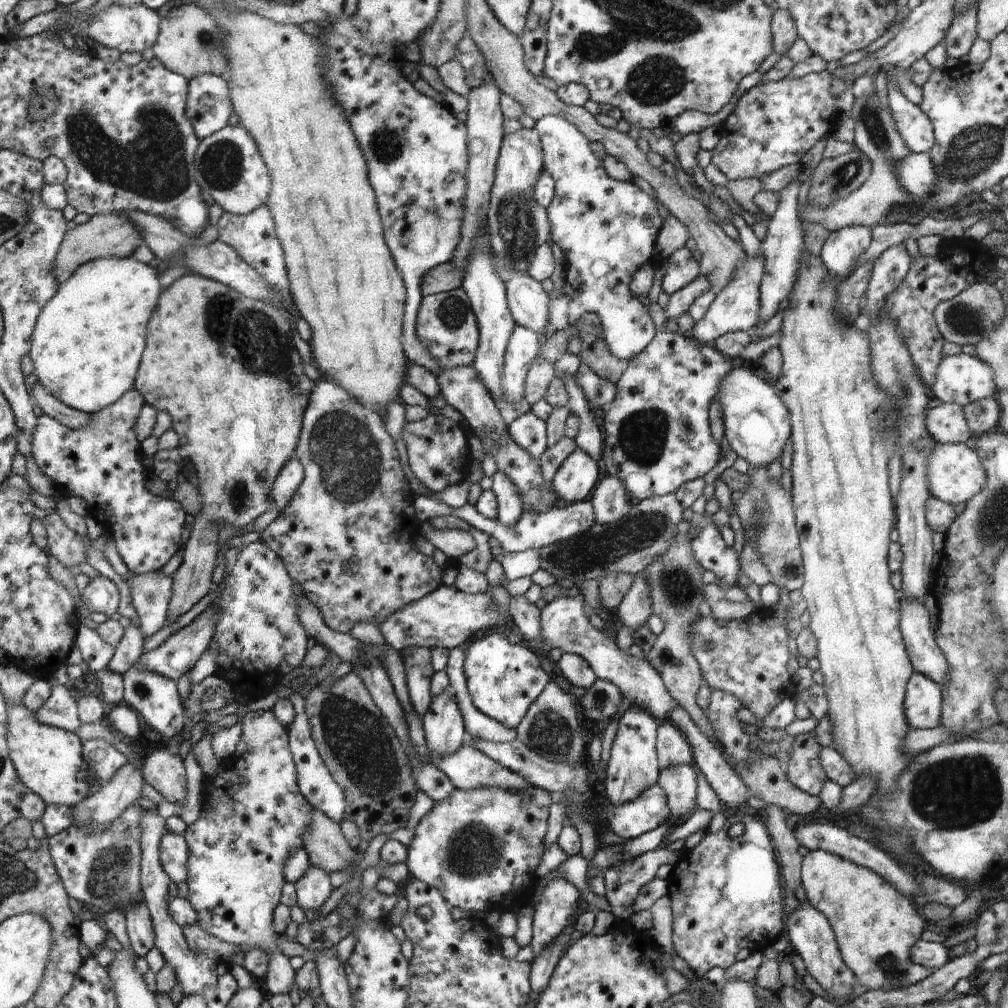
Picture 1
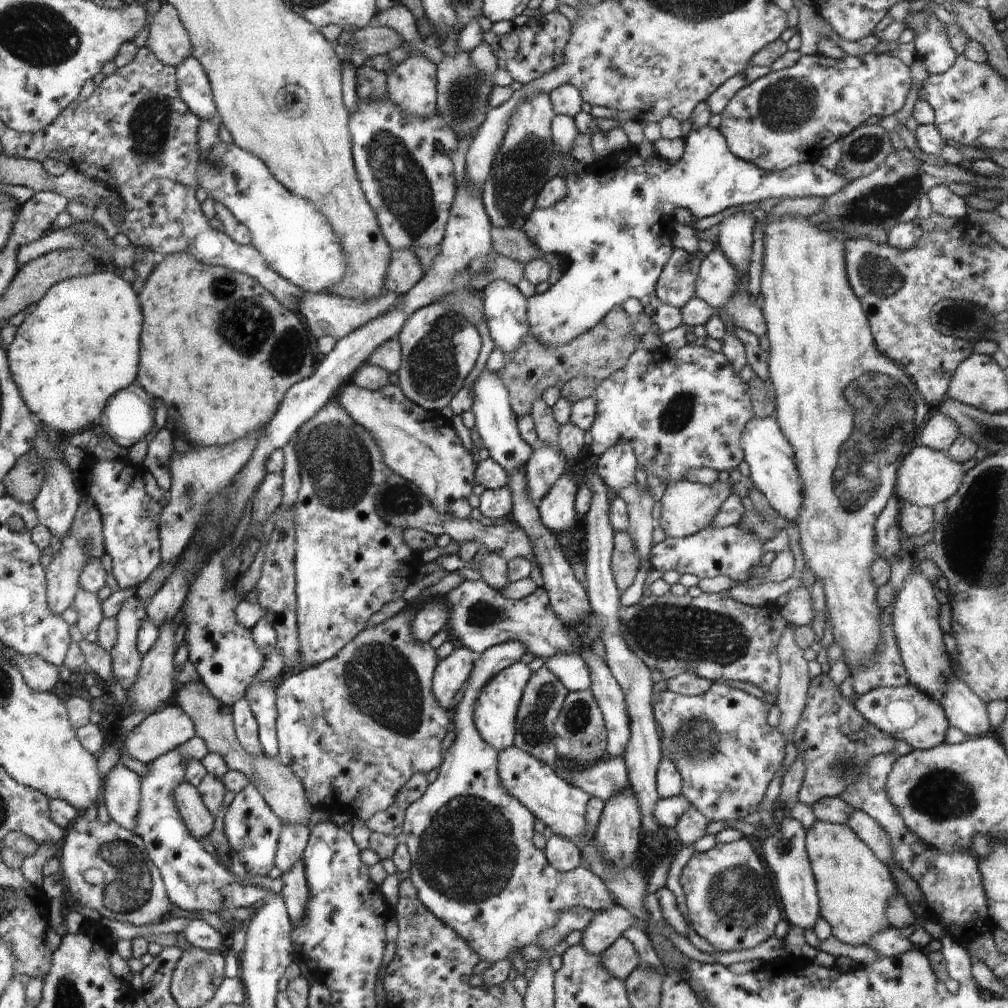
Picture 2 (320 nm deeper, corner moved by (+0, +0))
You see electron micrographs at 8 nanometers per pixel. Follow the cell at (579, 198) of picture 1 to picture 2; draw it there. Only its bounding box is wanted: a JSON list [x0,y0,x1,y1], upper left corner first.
[523,110,848,346]

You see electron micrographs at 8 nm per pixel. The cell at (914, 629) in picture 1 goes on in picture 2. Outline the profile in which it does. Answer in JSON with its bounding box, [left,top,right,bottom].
[940,681,990,737]

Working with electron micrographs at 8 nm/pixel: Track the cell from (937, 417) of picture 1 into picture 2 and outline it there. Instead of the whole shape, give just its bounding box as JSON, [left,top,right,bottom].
[918,411,960,452]

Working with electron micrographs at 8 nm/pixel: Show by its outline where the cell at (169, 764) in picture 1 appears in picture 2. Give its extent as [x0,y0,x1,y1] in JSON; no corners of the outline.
[174,782,214,841]

